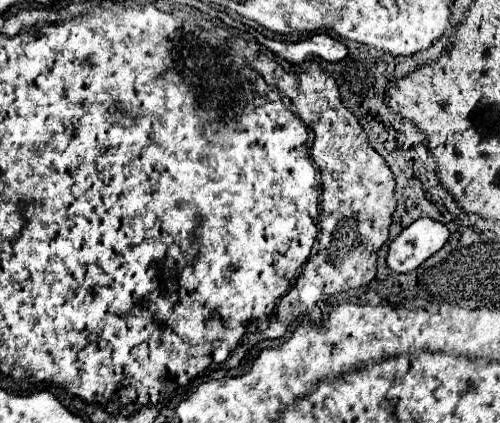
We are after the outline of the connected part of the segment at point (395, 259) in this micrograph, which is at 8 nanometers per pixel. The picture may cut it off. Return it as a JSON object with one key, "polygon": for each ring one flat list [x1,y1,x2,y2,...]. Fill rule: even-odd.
{"polygon":[[423,216,391,242,387,264,393,272,411,272,441,250,447,238,449,230,445,224]]}

